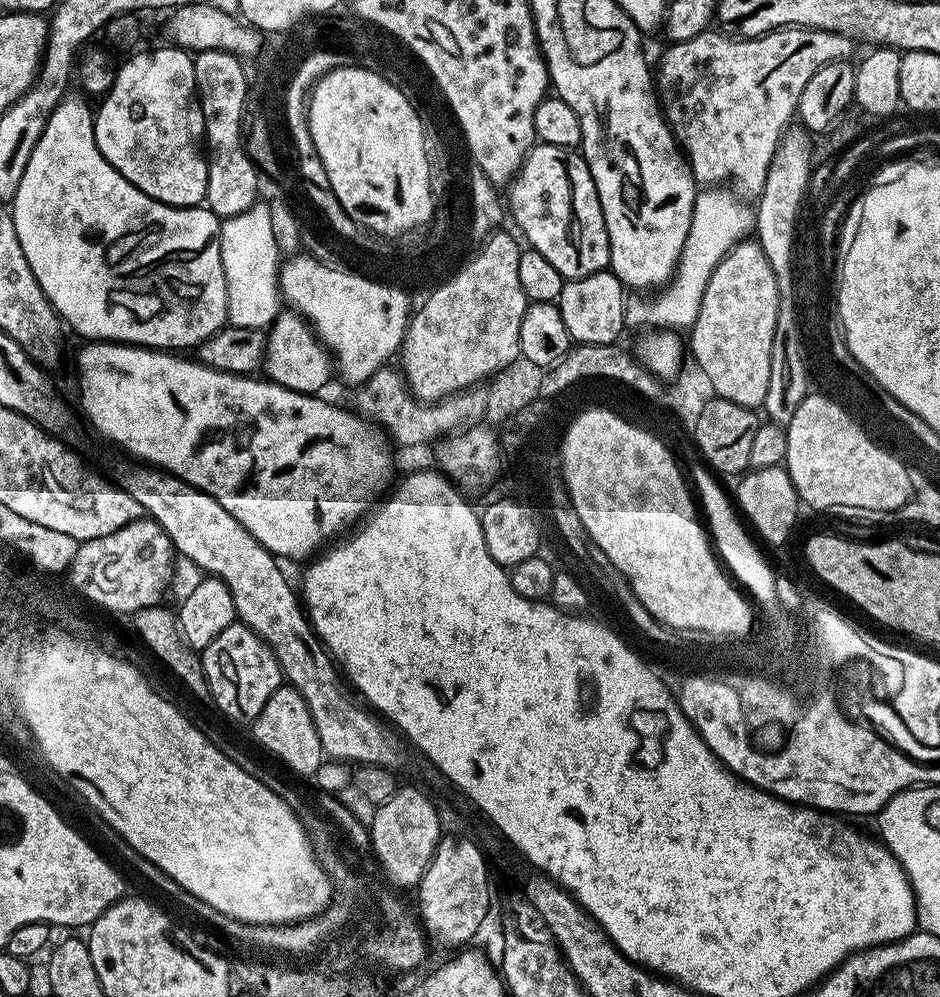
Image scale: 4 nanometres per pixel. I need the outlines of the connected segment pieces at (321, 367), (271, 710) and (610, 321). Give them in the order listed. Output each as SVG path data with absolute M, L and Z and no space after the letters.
M291 310L281 311L275 322L267 329L268 345L264 355L263 371L273 384L281 384L295 392L323 393L323 388L334 380L334 361L311 324Z
M284 684L268 700L266 706L252 722L255 738L270 752L276 754L302 776L313 777L324 764L321 740L314 730L309 708L296 688Z
M611 270L595 272L586 278L577 280L565 280L562 286L562 294L559 298L562 322L566 322L566 330L571 334L576 344L614 344L621 338L620 331L625 331L624 306L626 303L626 289L624 283L614 275Z

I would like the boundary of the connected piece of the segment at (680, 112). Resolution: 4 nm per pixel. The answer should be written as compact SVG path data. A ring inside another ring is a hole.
M782 28L753 40L729 38L709 30L698 34L698 38L690 38L690 42L672 44L660 60L660 72L658 68L654 83L664 118L692 168L697 185L730 186L735 195L748 202L760 197L770 162L797 115L796 107L802 90L806 90L806 82L810 82L822 66L847 61L852 48L853 41L848 37L817 28Z

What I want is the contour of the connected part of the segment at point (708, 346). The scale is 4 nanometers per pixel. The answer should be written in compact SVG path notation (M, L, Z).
M752 238L741 240L728 251L722 262L718 262L714 274L710 274L710 282L706 282L706 294L702 294L698 318L690 329L690 356L698 360L698 366L710 378L719 399L738 402L738 406L753 410L763 405L766 390L770 387L770 354L774 346L779 309L780 287L774 278L774 270L770 270L770 262L762 246Z

